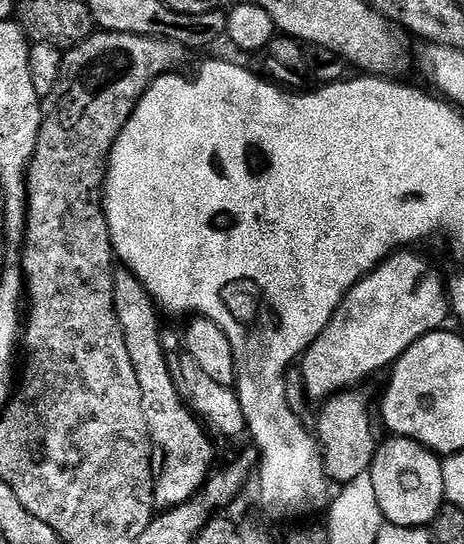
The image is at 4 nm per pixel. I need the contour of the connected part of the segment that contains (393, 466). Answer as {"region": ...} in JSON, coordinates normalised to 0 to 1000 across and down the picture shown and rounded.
{"region":[[[834,803],[819,813],[808,825],[808,838],[800,849],[795,882],[800,881],[800,903],[804,923],[815,945],[834,952],[832,960],[845,969],[918,971],[942,950],[946,938],[959,928],[959,884],[955,882],[955,844],[912,822],[899,811],[866,803]]]}

